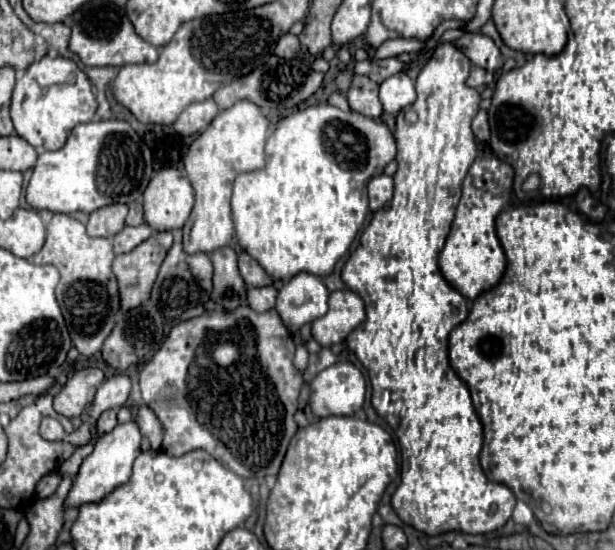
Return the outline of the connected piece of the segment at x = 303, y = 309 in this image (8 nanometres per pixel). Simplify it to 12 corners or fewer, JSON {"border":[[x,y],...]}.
{"border":[[300,272],[276,298],[290,332],[328,312],[320,276]]}

